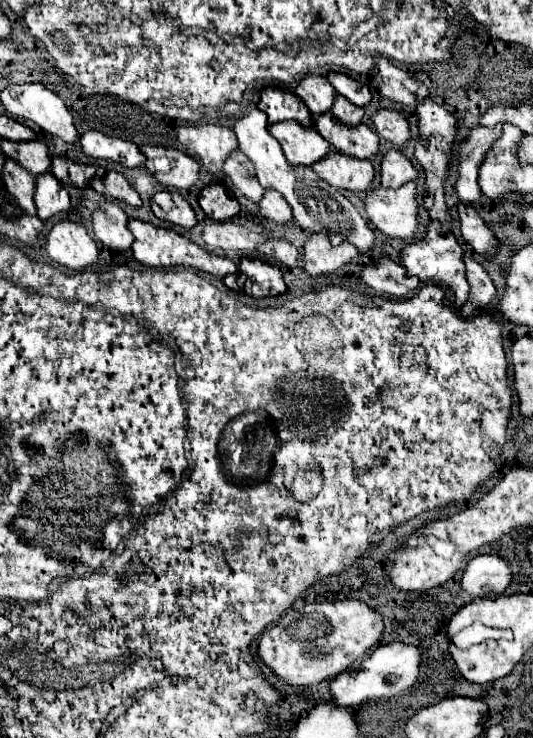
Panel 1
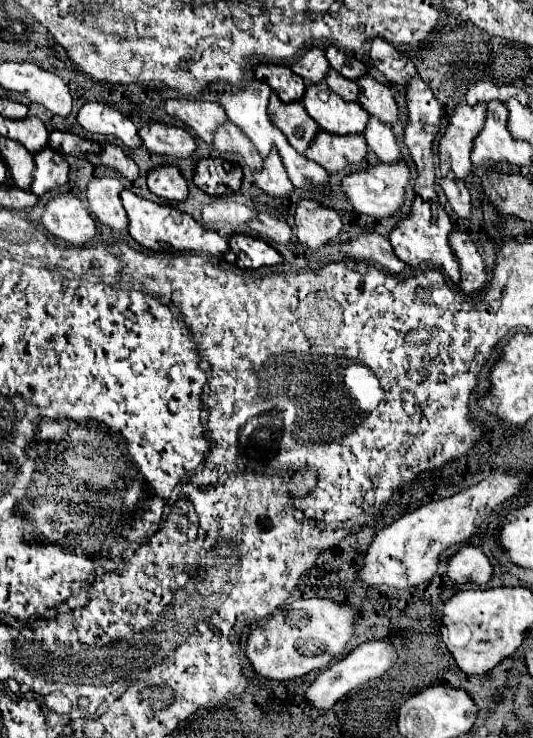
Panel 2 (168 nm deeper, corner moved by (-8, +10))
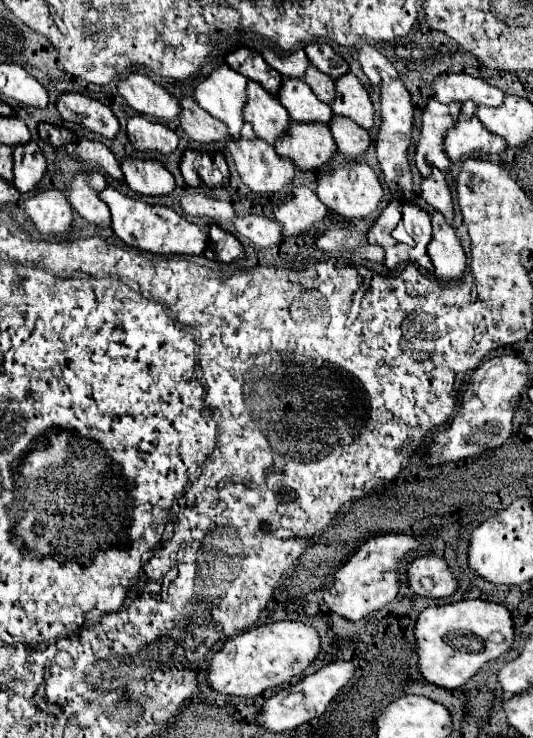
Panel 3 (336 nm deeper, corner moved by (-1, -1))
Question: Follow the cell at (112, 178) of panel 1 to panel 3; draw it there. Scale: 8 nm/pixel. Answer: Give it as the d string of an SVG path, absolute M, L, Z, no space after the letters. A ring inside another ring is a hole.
M81 140L79 144L67 144L67 152L75 160L85 160L85 162L95 162L101 170L105 170L111 178L119 180L125 184L125 176L121 172L121 166L117 158L109 152L109 148L101 142L91 142L91 140Z

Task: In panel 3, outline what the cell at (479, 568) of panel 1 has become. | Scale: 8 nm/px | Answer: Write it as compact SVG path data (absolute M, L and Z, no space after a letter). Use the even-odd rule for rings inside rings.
M419 556L409 564L409 586L425 598L447 598L457 592L457 578L445 560Z

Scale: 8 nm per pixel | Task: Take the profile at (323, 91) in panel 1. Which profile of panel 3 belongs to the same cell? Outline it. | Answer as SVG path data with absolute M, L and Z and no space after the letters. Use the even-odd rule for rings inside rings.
M265 48L261 52L261 56L273 70L277 70L285 78L303 78L305 70L309 66L309 58L305 56L303 50L295 50L293 54L283 56L283 54L275 54L273 50Z

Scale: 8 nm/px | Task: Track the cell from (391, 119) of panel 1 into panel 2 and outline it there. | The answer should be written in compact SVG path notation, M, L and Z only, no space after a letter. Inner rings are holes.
M370 73L356 79L356 83L360 87L358 103L362 105L362 109L366 109L372 117L378 117L386 125L398 119L398 107L394 95L386 85L378 83Z

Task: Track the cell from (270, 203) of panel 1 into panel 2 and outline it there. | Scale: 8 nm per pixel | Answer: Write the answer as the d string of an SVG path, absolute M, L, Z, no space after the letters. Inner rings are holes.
M272 149L268 153L268 157L264 159L264 165L260 171L254 173L254 183L266 191L268 195L276 195L276 197L284 197L284 195L290 195L294 185L290 183L288 175L286 175L286 169L282 165L282 159L278 155L276 149Z

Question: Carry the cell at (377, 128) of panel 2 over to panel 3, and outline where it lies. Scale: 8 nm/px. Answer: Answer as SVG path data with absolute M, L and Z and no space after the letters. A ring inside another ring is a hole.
M333 116L333 120L329 122L329 128L333 132L339 152L343 152L345 156L351 156L353 160L359 160L367 154L371 146L371 136L367 130L353 124L353 120L347 120L343 116Z

